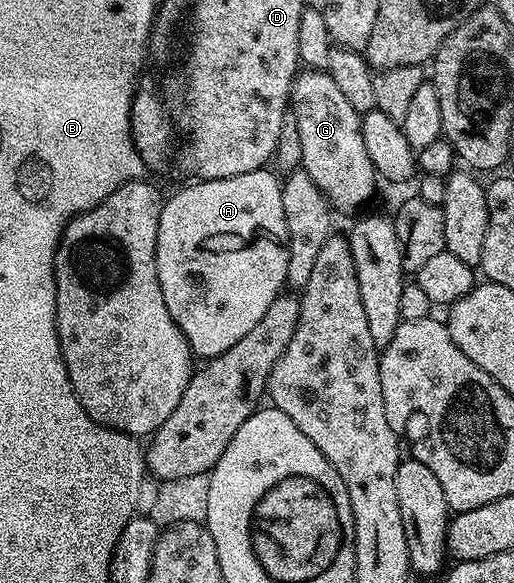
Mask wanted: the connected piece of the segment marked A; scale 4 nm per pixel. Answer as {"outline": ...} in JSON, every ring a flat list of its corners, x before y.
{"outline":[[264,167,252,170,248,174,236,174,236,178,190,182,187,188,180,189,175,196,165,197,156,238,156,270,160,278,160,290,164,294,164,306,168,306,168,314,172,314,176,326,180,326,180,330,188,338,191,353,195,357,213,358,232,350,232,346,236,346,236,342,240,342,240,338,244,338,244,334,248,334,248,330,252,330,252,326,256,326,256,322,264,318,268,306,272,306,272,302,287,287,288,222,284,222,283,181,270,171,269,167]]}

